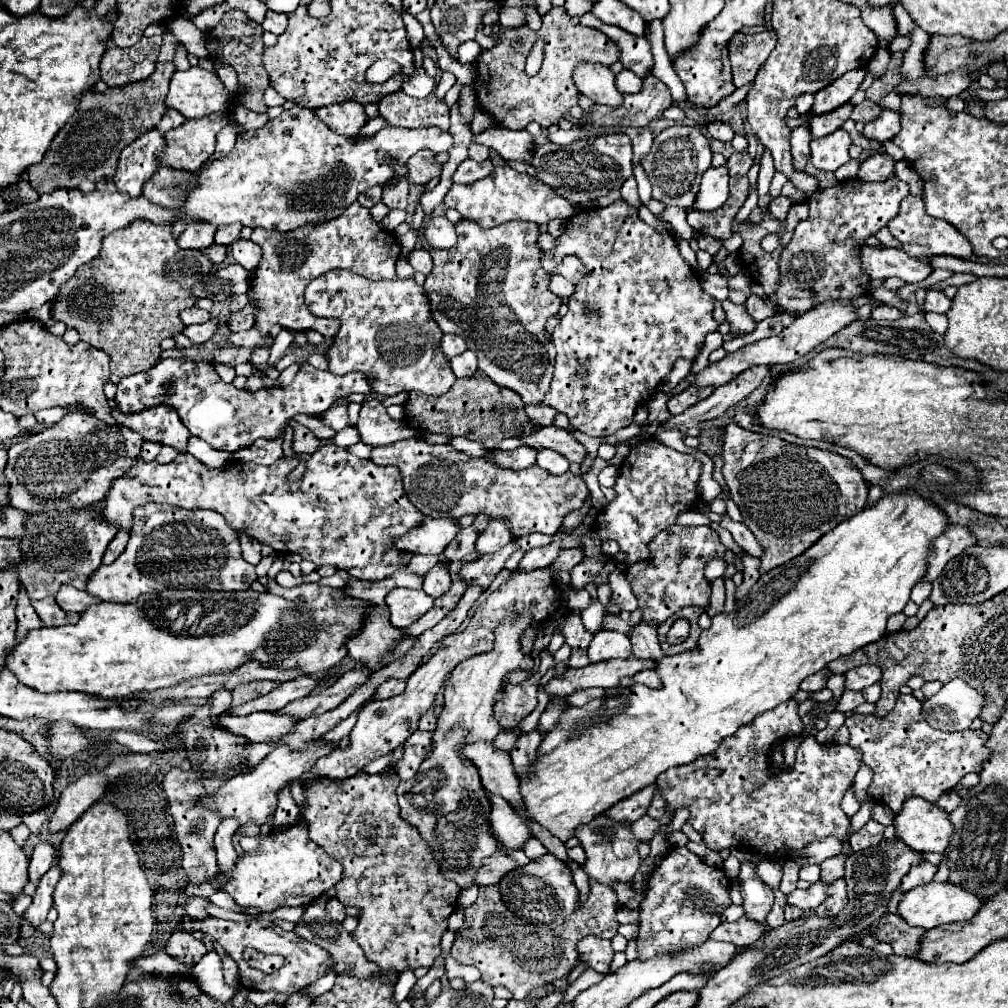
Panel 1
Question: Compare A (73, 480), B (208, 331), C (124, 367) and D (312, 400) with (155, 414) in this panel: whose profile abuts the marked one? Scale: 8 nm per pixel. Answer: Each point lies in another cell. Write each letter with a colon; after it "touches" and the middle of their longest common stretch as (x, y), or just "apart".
A: touches (132, 430)
B: apart
C: apart
D: touches (177, 415)

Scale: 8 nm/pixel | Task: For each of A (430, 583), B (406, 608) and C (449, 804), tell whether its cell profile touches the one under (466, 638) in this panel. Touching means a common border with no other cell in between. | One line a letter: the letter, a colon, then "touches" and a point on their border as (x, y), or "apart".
A: apart
B: apart
C: touches (493, 640)

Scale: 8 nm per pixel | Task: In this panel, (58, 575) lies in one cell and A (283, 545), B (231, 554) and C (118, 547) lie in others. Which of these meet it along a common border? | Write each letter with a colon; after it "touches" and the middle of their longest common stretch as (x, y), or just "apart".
A: touches (106, 519)
B: touches (90, 576)
C: touches (108, 545)

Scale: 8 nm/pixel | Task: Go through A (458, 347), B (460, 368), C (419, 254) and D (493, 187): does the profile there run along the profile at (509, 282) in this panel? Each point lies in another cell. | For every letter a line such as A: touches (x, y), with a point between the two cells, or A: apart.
A: touches (459, 335)
B: touches (475, 355)
C: touches (432, 263)
D: touches (501, 224)

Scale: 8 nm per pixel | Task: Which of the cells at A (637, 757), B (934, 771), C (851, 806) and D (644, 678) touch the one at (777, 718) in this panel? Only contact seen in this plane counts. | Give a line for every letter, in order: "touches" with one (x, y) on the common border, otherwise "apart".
A: touches (720, 743)
B: touches (859, 749)
C: touches (841, 802)
D: apart

